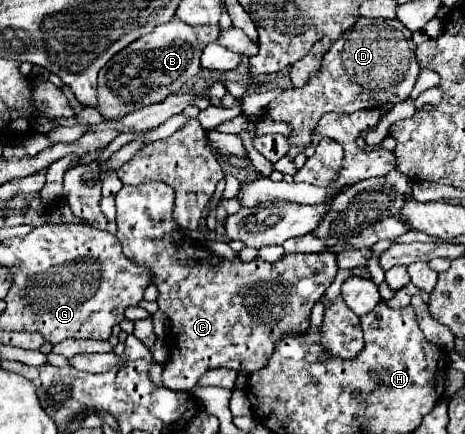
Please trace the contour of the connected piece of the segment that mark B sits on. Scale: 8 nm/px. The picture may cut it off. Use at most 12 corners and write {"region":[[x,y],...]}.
{"region":[[178,18],[114,54],[98,110],[120,120],[178,94],[218,26]]}

